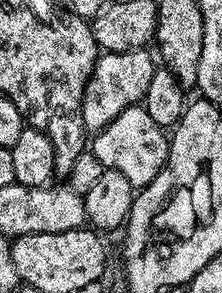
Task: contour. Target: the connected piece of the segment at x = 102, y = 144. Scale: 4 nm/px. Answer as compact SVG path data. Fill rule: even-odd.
M133 106L122 110L110 126L106 126L102 131L95 133L90 140L90 150L102 162L104 169L113 168L118 170L128 179L133 188L139 190L144 188L163 170L164 163L168 157L169 137L165 129L150 118L150 114L144 106Z

